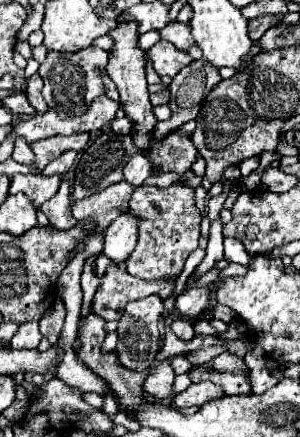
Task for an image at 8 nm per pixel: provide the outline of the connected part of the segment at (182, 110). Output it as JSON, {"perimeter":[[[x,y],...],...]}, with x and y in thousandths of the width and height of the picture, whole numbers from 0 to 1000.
{"perimeter":[[[680,130],[620,149],[567,190],[573,268],[560,277],[540,277],[520,286],[513,327],[547,318],[567,300],[593,295],[607,281],[653,272],[680,222],[733,185],[740,185],[740,176],[733,176],[727,158],[713,149],[693,149],[693,140],[680,140]]]}

